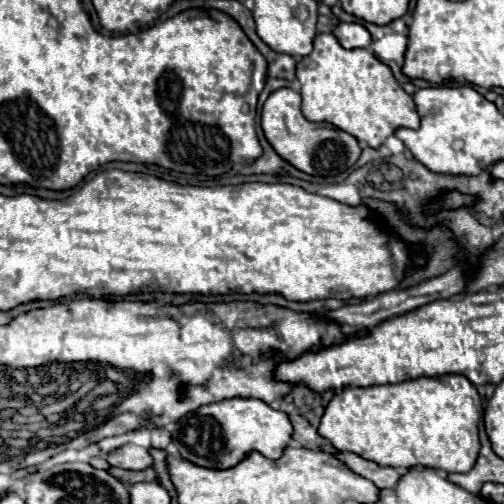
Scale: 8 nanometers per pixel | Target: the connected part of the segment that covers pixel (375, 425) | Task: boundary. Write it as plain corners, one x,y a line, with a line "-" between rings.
440,375
440,377
418,377
396,385
374,385
374,387
346,387
336,393
318,425
318,435
328,439
336,451
354,453
362,459
374,461
382,467
394,467
400,471
426,467
442,469
446,473
466,473
476,463
480,451
478,421
482,418
482,401
476,387
464,375

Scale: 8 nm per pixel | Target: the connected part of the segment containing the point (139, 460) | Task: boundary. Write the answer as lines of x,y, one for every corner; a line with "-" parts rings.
122,445
116,451
106,455
106,461
120,469
132,469
132,471
144,471
154,465
154,459
146,447
138,445

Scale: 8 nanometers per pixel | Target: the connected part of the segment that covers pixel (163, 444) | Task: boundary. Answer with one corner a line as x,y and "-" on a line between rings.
154,427
152,429
152,447
154,449
162,449
162,451
166,451
166,447
170,445
170,433
166,431
166,429
162,429
162,427

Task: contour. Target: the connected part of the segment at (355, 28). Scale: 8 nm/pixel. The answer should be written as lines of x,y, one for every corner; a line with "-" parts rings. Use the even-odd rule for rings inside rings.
340,23
332,29
332,33
336,35
336,39
344,49
360,49
360,47
368,49
372,41
370,33
360,23

